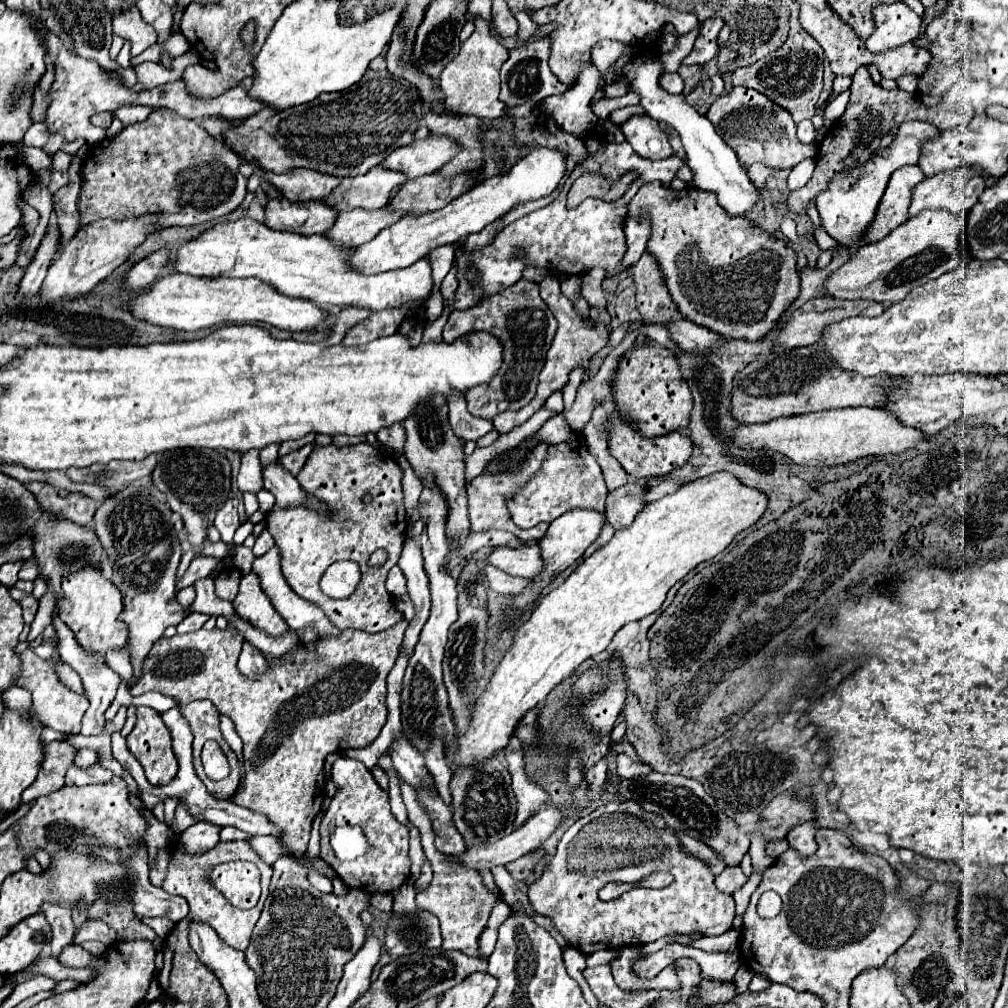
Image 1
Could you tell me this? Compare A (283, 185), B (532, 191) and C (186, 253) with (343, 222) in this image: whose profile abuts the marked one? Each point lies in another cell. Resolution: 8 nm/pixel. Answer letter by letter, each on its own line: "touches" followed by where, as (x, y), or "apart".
A: apart
B: touches (379, 232)
C: touches (339, 241)

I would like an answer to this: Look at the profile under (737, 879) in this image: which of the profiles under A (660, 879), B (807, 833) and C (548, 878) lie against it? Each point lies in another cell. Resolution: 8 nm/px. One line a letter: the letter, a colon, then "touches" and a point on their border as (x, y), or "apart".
A: apart
B: apart
C: touches (718, 888)

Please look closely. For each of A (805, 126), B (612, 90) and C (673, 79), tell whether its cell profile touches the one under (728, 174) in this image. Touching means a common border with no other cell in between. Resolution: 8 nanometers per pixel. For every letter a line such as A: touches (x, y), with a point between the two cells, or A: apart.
A: apart
B: touches (624, 80)
C: touches (664, 89)

